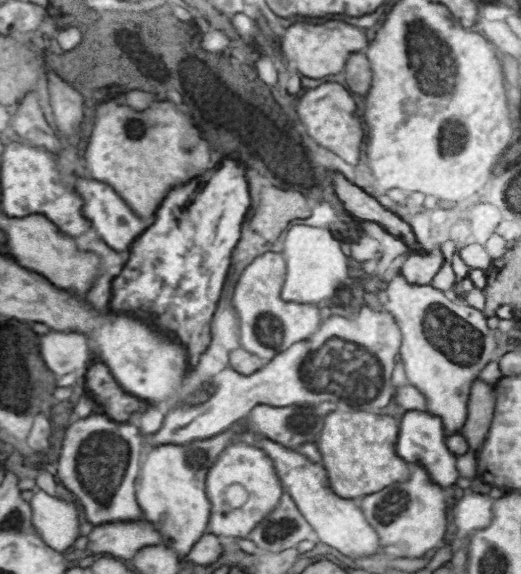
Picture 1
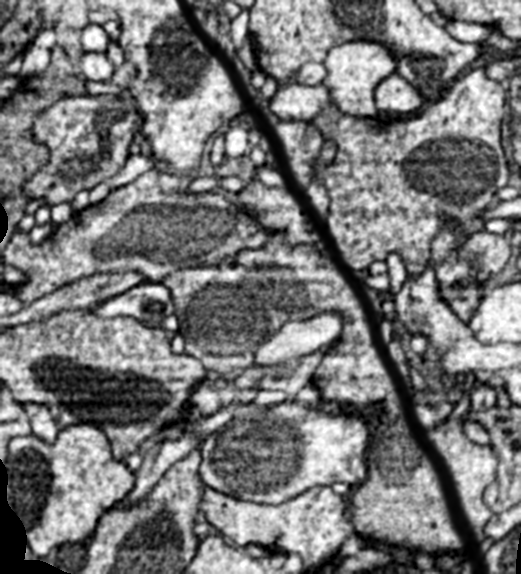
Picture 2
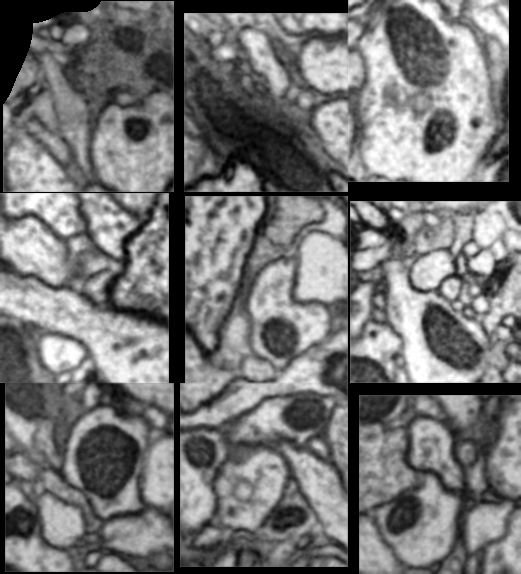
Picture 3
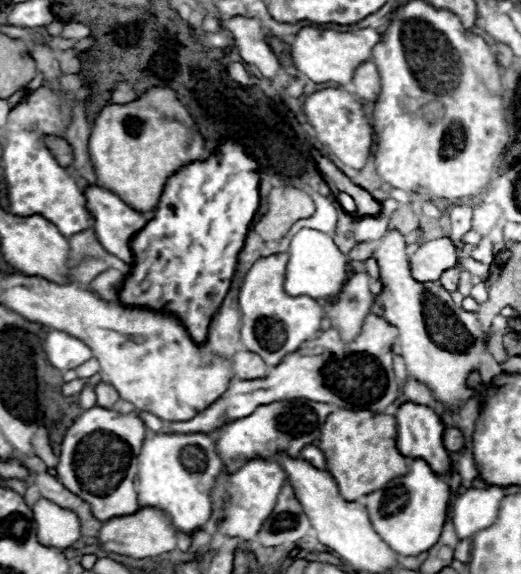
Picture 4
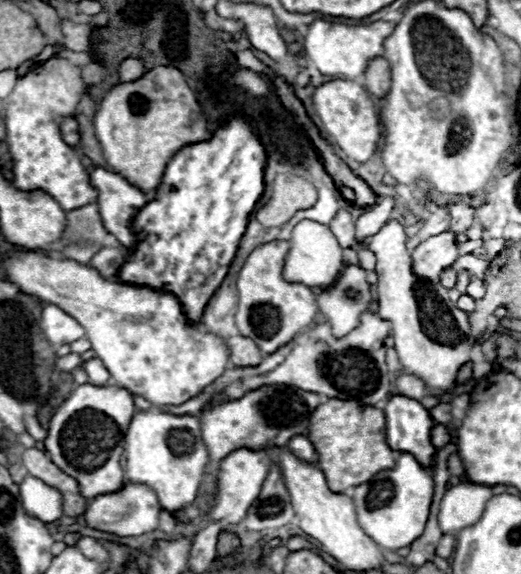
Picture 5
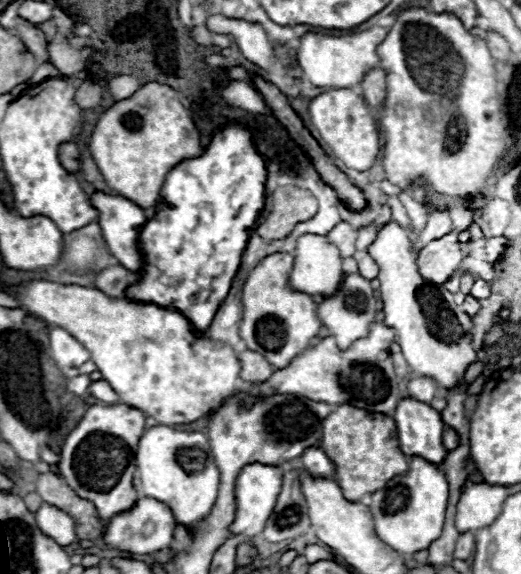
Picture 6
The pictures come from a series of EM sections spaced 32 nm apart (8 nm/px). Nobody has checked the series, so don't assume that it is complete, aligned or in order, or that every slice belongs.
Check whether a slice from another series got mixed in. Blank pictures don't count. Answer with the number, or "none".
2

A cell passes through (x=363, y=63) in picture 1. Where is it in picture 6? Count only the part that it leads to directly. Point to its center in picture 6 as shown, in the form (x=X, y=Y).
(x=373, y=87)

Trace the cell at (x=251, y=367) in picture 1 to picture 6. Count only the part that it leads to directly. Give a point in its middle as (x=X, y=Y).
(x=254, y=369)

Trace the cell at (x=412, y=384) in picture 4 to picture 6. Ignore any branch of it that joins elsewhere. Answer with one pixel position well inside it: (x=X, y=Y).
(x=424, y=390)

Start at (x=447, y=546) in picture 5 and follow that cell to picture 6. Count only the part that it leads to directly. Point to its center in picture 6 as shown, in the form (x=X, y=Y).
(x=466, y=544)

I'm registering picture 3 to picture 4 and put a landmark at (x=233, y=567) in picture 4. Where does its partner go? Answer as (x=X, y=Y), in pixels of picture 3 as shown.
(x=239, y=560)

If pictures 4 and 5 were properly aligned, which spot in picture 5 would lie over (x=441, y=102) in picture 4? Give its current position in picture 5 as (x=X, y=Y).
(x=448, y=99)

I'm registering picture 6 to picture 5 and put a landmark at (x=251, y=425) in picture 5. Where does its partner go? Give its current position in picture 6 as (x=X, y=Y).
(x=262, y=438)

